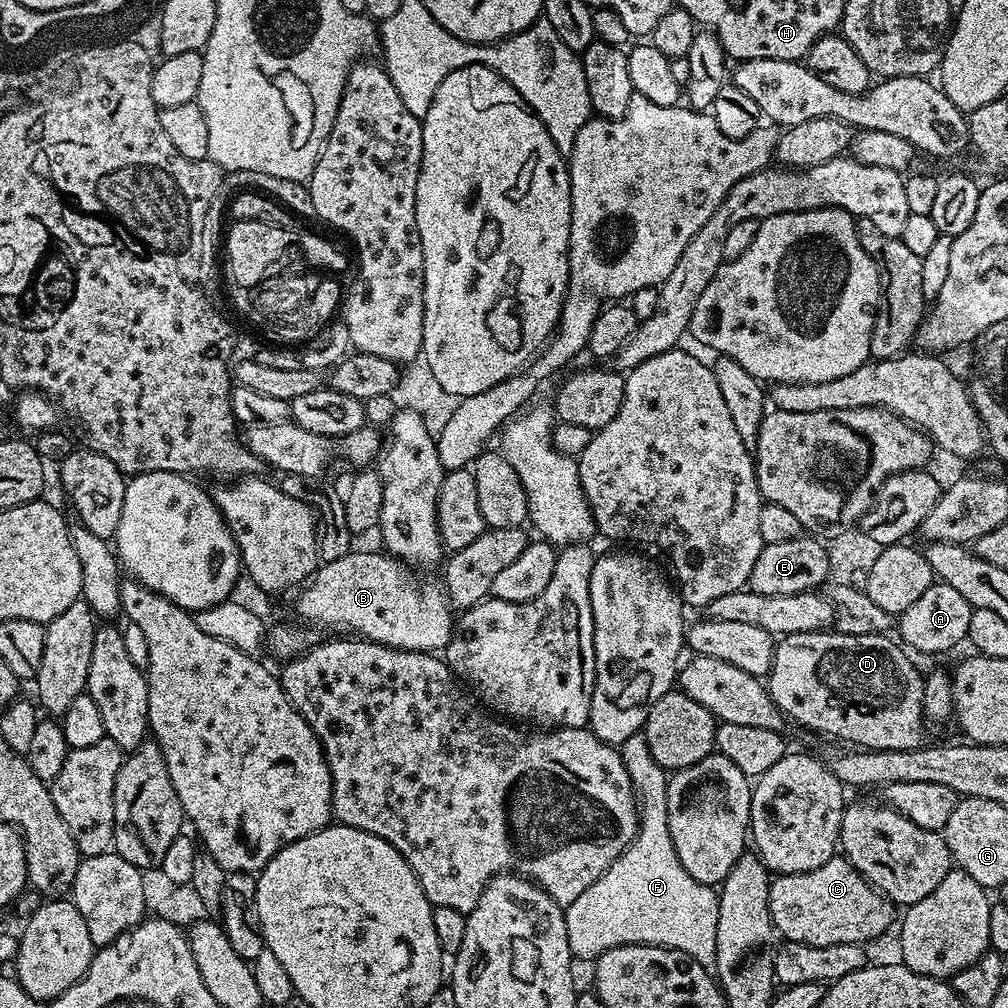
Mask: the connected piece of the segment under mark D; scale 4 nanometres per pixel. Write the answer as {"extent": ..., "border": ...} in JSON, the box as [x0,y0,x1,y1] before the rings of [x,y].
{"extent":[766,630,925,750],"border":[[[835,630],[783,637],[766,677],[770,698],[791,723],[849,740],[849,745],[864,750],[919,748],[925,743],[924,676],[912,665],[913,657],[888,639],[884,634],[851,636]]]}

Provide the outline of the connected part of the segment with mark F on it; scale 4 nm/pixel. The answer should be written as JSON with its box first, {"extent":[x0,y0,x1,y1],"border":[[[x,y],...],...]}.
{"extent":[564,731,720,969],"border":[[[643,731],[631,734],[630,738],[626,738],[624,742],[619,744],[618,751],[626,768],[626,774],[630,776],[632,790],[636,793],[640,827],[636,830],[636,837],[628,844],[628,849],[622,852],[618,859],[593,884],[586,886],[586,890],[582,890],[582,894],[578,894],[578,898],[574,898],[574,902],[570,902],[564,908],[566,938],[570,942],[570,950],[577,961],[588,960],[588,962],[592,962],[595,961],[596,957],[601,956],[603,952],[610,950],[614,946],[622,946],[623,944],[657,944],[660,948],[682,950],[690,958],[694,958],[700,963],[703,968],[711,969],[716,963],[716,935],[718,934],[718,902],[720,901],[720,897],[713,885],[698,882],[694,878],[690,878],[690,874],[686,874],[686,870],[674,850],[674,842],[670,838],[670,814],[668,813],[669,773],[662,766],[658,766],[658,762],[654,762],[654,754],[650,754],[650,746],[646,742]]]}

